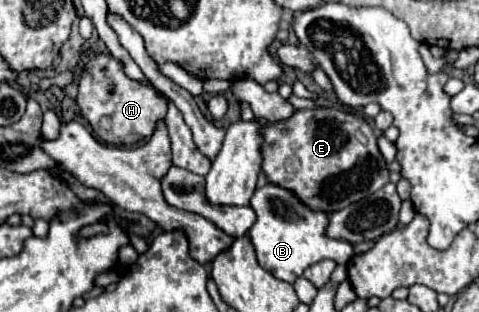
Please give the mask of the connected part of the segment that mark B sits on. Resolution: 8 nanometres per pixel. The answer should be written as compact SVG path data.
M265 184L263 188L255 190L251 198L251 208L257 214L257 222L251 226L249 236L257 250L259 264L277 276L279 280L285 280L293 284L305 268L311 264L331 258L337 264L347 264L353 256L353 246L345 240L333 240L325 236L325 228L329 224L327 214L323 212L311 212L305 204L295 200L291 192L285 188L279 188L275 184Z

